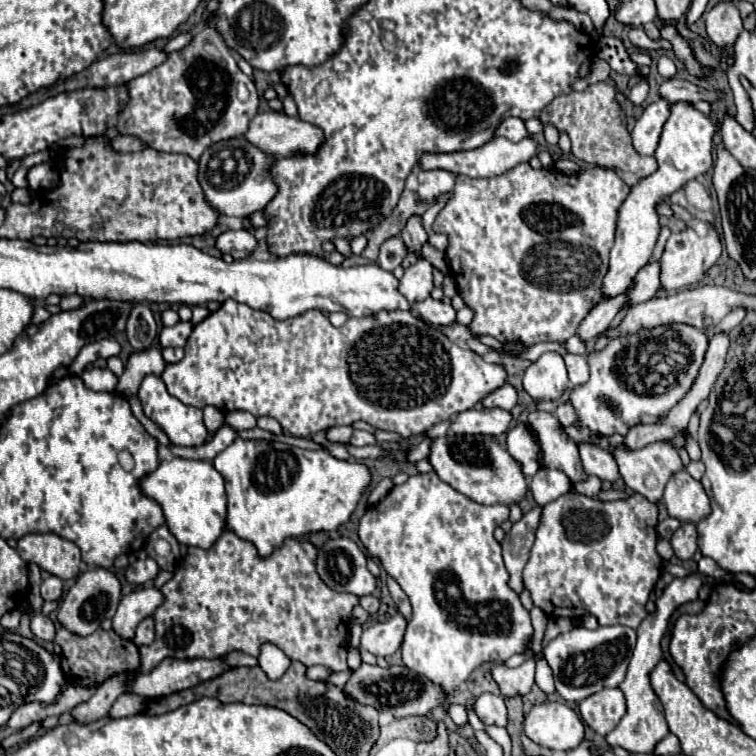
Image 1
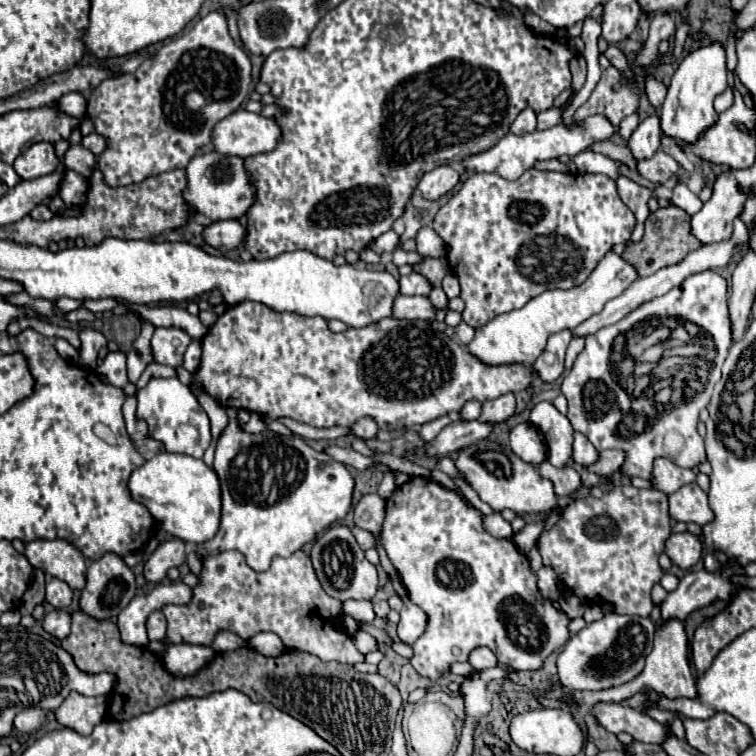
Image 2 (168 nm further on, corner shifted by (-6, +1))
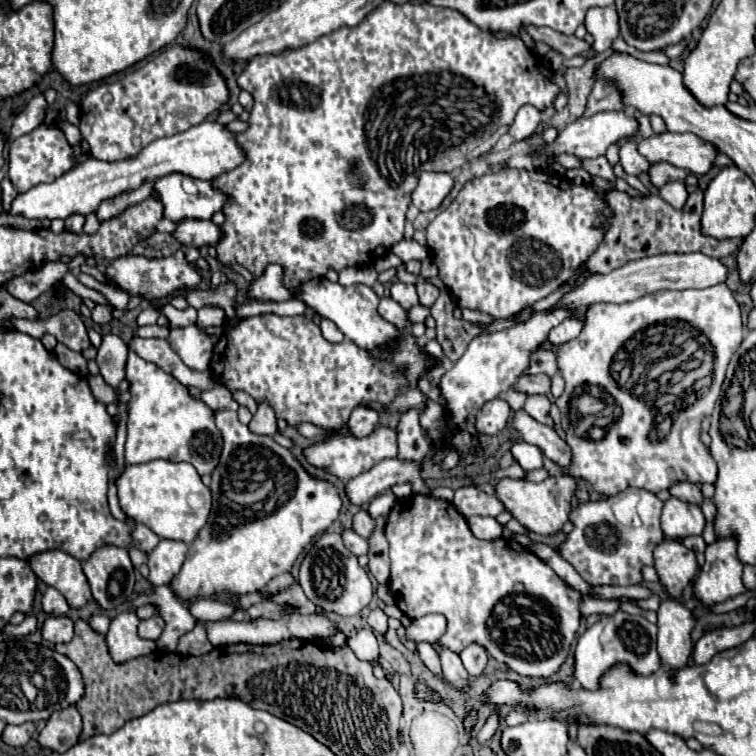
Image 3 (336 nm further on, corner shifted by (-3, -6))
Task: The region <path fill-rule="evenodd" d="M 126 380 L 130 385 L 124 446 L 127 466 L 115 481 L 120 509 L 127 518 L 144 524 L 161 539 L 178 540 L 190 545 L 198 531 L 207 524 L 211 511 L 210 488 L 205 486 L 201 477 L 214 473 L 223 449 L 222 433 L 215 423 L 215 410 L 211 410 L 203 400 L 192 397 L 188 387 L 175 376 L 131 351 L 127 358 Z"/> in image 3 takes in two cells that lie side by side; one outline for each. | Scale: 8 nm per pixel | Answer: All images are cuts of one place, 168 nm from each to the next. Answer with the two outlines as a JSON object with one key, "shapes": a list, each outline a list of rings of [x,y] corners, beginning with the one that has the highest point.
{"shapes":[[[[131,351],[127,358],[126,380],[130,385],[124,446],[126,465],[164,459],[192,464],[201,477],[212,475],[223,449],[222,433],[215,423],[215,410],[203,400],[192,397],[188,387],[175,376]]],[[[164,459],[151,460],[144,464],[128,464],[116,478],[115,485],[120,509],[126,517],[131,518],[134,523],[144,524],[161,539],[178,540],[190,545],[198,531],[208,522],[211,511],[210,488],[205,486],[192,464],[173,463]]]]}

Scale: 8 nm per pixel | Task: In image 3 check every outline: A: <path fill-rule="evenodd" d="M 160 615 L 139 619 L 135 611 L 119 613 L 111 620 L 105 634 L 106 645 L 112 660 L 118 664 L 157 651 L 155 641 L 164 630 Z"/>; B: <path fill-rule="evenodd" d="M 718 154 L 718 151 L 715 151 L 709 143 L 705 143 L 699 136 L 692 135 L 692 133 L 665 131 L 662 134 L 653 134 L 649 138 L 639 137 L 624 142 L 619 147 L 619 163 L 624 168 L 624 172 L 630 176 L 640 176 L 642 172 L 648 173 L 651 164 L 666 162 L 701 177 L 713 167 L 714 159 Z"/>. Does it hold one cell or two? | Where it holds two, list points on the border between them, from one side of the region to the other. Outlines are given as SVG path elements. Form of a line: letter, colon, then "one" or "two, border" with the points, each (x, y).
A: two, border (141, 619), (138, 622), (136, 632), (141, 637), (154, 642)
B: two, border (637, 138), (636, 149), (650, 165)

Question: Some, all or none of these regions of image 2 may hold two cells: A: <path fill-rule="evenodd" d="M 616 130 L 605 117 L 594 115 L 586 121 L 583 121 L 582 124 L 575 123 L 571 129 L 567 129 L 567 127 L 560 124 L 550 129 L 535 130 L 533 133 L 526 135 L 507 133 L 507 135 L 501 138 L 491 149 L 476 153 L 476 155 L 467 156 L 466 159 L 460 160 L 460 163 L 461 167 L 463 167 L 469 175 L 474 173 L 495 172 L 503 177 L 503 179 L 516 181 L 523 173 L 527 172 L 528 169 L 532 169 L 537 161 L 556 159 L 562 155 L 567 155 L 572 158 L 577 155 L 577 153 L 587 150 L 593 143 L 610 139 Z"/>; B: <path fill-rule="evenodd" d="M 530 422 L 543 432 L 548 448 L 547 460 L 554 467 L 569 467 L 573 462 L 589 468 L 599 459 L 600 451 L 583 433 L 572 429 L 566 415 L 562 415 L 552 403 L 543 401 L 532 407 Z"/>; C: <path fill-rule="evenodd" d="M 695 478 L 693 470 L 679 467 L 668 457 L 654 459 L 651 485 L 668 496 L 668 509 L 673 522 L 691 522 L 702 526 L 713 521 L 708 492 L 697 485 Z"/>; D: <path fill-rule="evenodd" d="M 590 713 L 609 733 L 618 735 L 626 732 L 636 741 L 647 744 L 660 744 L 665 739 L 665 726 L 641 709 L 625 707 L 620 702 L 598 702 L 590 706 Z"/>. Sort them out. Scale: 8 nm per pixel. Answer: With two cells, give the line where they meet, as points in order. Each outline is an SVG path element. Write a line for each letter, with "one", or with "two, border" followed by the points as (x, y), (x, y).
A: one
B: two, border (576, 432), (573, 435), (571, 454), (574, 461)
C: two, border (694, 482), (687, 482), (667, 495)
D: one

